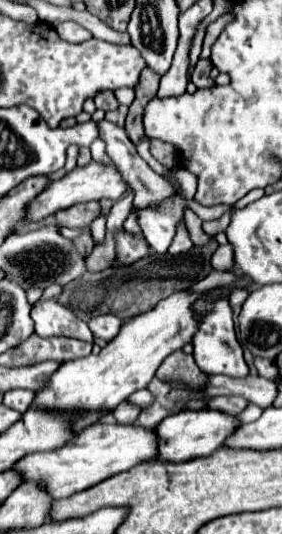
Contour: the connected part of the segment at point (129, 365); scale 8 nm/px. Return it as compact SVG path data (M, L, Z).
M233 266L231 272L235 274L235 282L229 286L211 288L207 292L181 290L181 292L175 292L169 298L161 300L153 310L133 316L129 322L125 322L121 326L119 336L113 338L97 356L91 354L87 358L77 358L75 362L63 362L61 368L51 376L47 390L41 390L33 402L43 404L45 408L83 412L83 414L79 414L79 418L75 422L75 430L79 430L97 420L95 410L99 410L101 406L107 406L113 410L135 390L147 388L147 384L155 376L159 364L171 352L181 350L185 344L191 344L191 340L199 328L199 322L201 322L201 314L195 312L197 300L205 298L207 302L215 302L217 298L229 298L233 294L233 290L237 290L237 288L249 288L245 276L239 272L237 266Z

